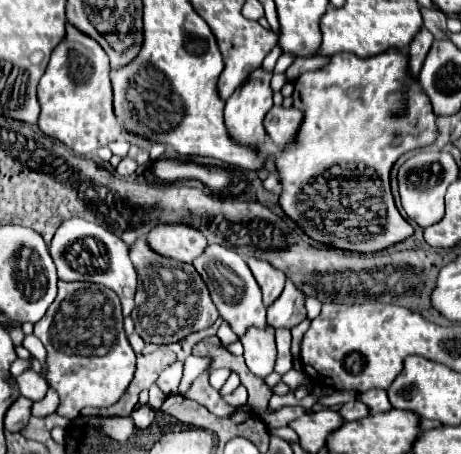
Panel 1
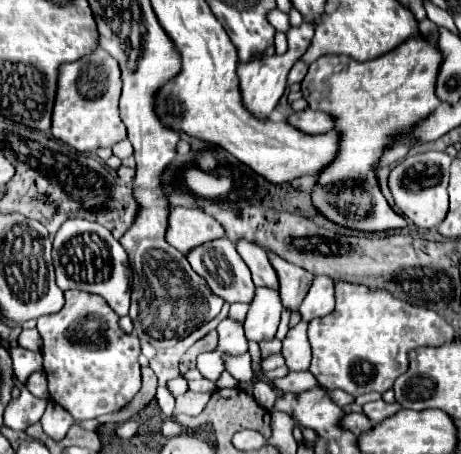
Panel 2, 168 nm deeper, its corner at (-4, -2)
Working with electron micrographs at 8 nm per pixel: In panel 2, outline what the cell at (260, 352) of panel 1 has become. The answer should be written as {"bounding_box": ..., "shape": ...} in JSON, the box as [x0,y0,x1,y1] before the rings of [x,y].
{"bounding_box":[244,287,282,343],"shape":[[[256,287],[254,299],[244,319],[246,337],[256,343],[262,339],[272,339],[280,323],[280,313],[282,313],[280,293],[270,287]]]}

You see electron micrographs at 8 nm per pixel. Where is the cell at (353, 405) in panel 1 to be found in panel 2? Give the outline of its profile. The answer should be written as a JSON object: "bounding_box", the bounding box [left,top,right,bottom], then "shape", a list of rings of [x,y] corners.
{"bounding_box":[364,401,402,423],"shape":[[[374,401],[374,403],[366,403],[364,405],[364,413],[370,417],[370,421],[374,423],[380,423],[384,419],[388,419],[390,415],[394,415],[398,409],[402,409],[402,405],[398,405],[396,401],[394,403],[386,403],[386,401]]]}

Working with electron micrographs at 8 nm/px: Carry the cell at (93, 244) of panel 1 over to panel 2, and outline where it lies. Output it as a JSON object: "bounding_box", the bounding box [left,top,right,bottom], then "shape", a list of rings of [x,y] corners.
{"bounding_box":[52,219,130,317],"shape":[[[86,219],[64,221],[54,237],[52,257],[56,269],[56,283],[62,291],[78,289],[78,291],[100,295],[120,317],[128,315],[128,307],[130,307],[128,257],[122,245],[112,237],[112,233],[106,227]]]}

